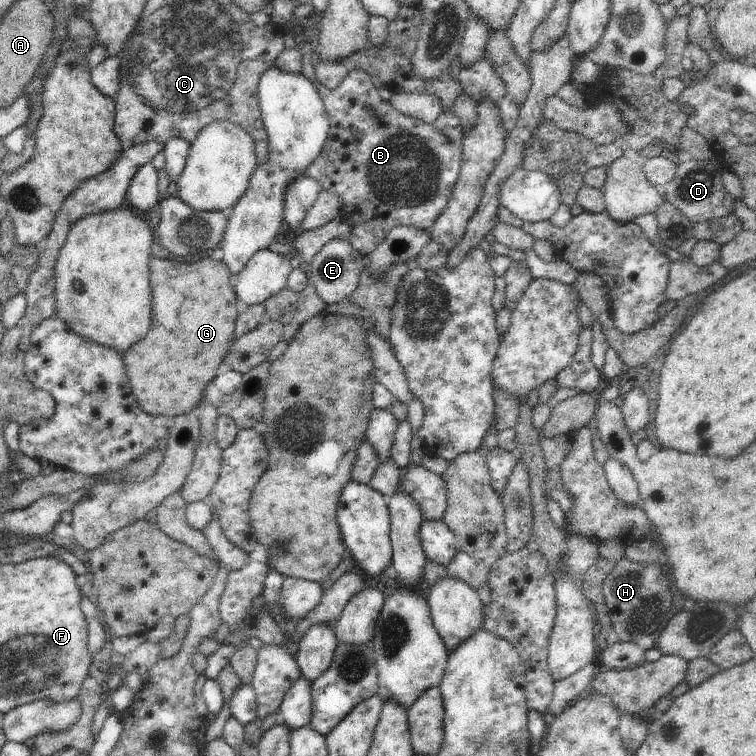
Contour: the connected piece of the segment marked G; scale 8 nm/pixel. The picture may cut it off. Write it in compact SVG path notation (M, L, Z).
M209 255L189 265L152 256L149 266L152 326L146 338L132 346L124 356L125 369L134 397L145 413L155 417L177 417L197 411L206 386L218 376L216 370L236 339L234 329L239 313L236 311L237 294L233 289L234 276L222 261L215 261Z

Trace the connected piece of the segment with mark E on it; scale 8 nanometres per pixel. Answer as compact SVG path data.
M335 238L325 244L322 249L313 256L310 263L312 271L309 282L314 285L316 292L326 304L336 304L344 298L348 298L358 288L361 272L367 268L367 259L364 258L349 240Z

